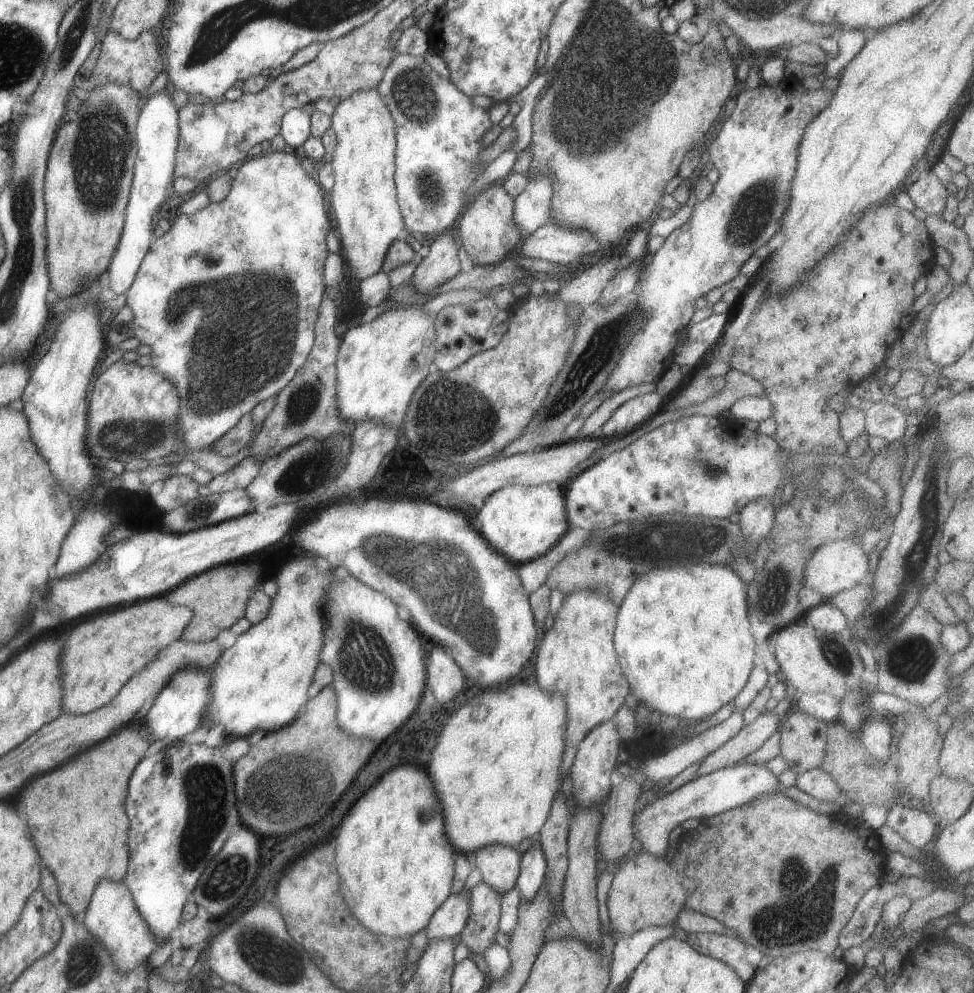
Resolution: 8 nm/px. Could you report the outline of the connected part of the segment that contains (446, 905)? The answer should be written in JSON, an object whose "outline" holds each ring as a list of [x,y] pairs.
{"outline":[[[470,888],[453,892],[435,911],[428,923],[428,943],[437,938],[461,934],[470,916]]]}

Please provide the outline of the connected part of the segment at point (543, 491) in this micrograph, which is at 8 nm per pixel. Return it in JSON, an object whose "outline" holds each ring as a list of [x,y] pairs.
{"outline":[[[549,484],[534,485],[527,487],[524,485],[506,485],[487,496],[485,503],[478,512],[478,532],[491,544],[492,547],[500,551],[510,562],[517,566],[522,563],[541,557],[548,552],[570,528],[567,521],[565,494],[563,487],[551,488]]]}

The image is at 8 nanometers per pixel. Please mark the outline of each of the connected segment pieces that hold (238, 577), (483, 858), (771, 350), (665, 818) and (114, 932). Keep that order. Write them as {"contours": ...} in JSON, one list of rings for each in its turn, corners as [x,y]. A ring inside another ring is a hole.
{"contours":[[[[248,561],[246,564],[236,562],[210,567],[209,571],[185,580],[182,585],[164,596],[170,604],[193,609],[193,620],[185,628],[180,640],[193,643],[214,641],[222,630],[230,628],[245,616],[248,599],[255,589],[260,588],[262,582],[262,566],[254,561]]],[[[502,843],[489,844],[475,852],[476,866],[482,873],[483,882],[502,896],[517,884],[521,869],[521,854],[514,847]]],[[[894,204],[880,205],[874,212],[868,211],[862,215],[856,226],[848,232],[846,240],[842,240],[838,244],[838,248],[834,248],[830,252],[830,256],[822,258],[822,264],[814,266],[814,270],[810,272],[810,278],[804,280],[804,284],[798,290],[794,290],[790,294],[784,294],[784,296],[770,295],[758,306],[758,310],[752,314],[752,318],[750,318],[743,329],[742,334],[735,340],[728,363],[730,368],[743,372],[745,375],[751,376],[754,380],[760,382],[760,384],[763,384],[764,396],[768,397],[773,404],[772,418],[777,422],[775,441],[781,449],[792,455],[795,453],[813,455],[819,460],[839,460],[841,456],[846,455],[847,443],[840,433],[839,414],[829,407],[827,400],[834,396],[834,394],[844,394],[846,391],[852,390],[861,380],[876,372],[884,364],[894,342],[900,339],[911,326],[912,321],[916,317],[916,312],[914,311],[914,300],[916,300],[914,283],[919,276],[928,274],[935,266],[934,247],[933,240],[928,234],[924,221],[914,217],[911,212],[898,208]]],[[[749,760],[724,767],[711,773],[696,776],[678,789],[647,803],[633,818],[633,833],[642,848],[652,854],[665,856],[668,848],[668,835],[688,818],[702,821],[727,810],[736,808],[755,796],[782,791],[787,797],[798,800],[801,793],[798,787],[784,787],[778,776],[772,774],[765,765]]],[[[123,878],[119,881],[104,879],[98,884],[83,920],[90,932],[111,952],[113,963],[123,971],[132,971],[141,966],[159,946],[157,936],[154,936],[138,910],[133,893]]]]}

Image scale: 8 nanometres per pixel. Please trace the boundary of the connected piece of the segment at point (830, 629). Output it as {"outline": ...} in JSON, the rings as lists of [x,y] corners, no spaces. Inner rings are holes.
{"outline":[[[822,600],[804,616],[804,623],[828,634],[847,633],[850,623],[846,615],[830,600]]]}

